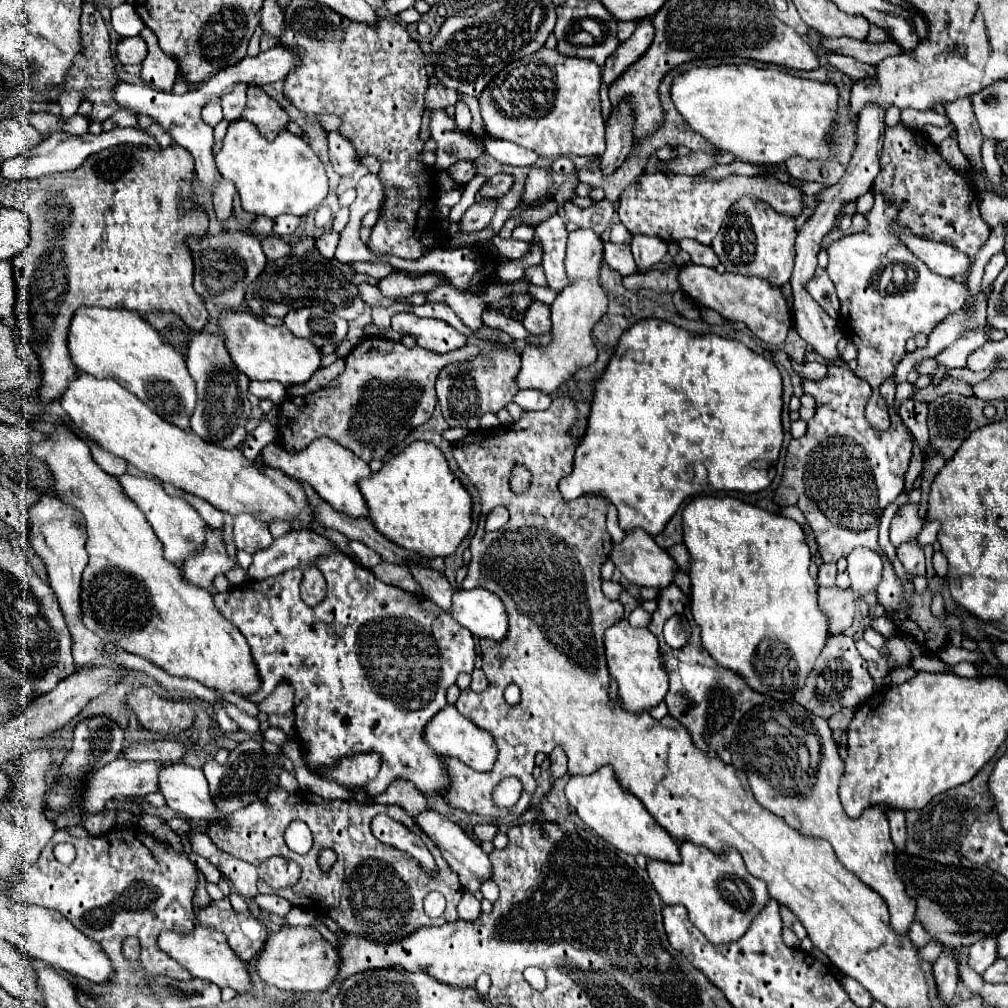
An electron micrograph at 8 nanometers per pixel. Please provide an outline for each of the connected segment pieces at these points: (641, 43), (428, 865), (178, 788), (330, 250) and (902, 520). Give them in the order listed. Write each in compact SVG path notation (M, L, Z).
M642 19L634 35L628 41L620 43L612 53L612 57L608 57L602 73L604 83L610 85L614 79L618 79L650 47L652 39L654 39L654 25L650 19Z
M376 815L372 819L372 833L378 841L382 841L386 845L392 845L392 847L396 847L400 851L406 851L412 857L416 857L420 867L424 871L428 871L430 877L436 875L434 857L428 851L428 847L424 845L424 841L418 835L414 835L412 831L408 831L404 825L400 825L398 821L390 819L388 815Z
M176 763L160 769L158 791L164 795L166 805L184 819L222 821L224 813L216 811L208 793L208 781L202 769Z
M326 231L326 233L322 233L322 235L316 239L316 247L318 247L318 251L320 251L326 259L332 259L336 247L338 247L338 241L340 241L340 233L336 233L336 231Z
M904 505L896 511L890 523L890 541L894 547L900 547L904 543L916 541L922 531L922 521L918 517L918 505Z

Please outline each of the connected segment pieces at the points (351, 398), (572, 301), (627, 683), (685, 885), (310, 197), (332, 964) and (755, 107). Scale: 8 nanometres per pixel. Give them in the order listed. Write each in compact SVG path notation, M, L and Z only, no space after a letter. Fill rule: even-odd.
M366 337L364 343L356 345L354 351L346 357L346 371L334 379L328 387L316 391L316 393L308 393L304 397L294 397L288 399L282 407L280 407L280 437L282 437L282 445L286 451L300 451L304 447L308 447L314 439L318 437L328 437L338 441L340 445L348 447L350 451L354 451L362 461L372 461L372 459L384 459L386 451L392 449L394 445L398 445L408 433L410 429L414 429L414 425L422 425L430 419L432 411L434 411L434 403L436 403L436 391L434 391L434 381L438 371L448 365L448 363L458 363L458 361L470 361L472 357L476 357L480 349L478 347L460 347L454 349L450 353L434 353L430 349L424 347L404 347L402 343L394 343L388 339L378 339L378 337ZM364 393L370 393L374 399L370 403L366 403Z
M576 229L568 237L566 251L566 275L570 283L558 291L552 311L552 341L548 345L528 343L522 351L522 369L516 375L518 389L536 389L548 397L558 395L558 391L570 381L570 377L596 361L596 345L592 341L594 323L606 313L606 293L598 285L598 271L604 259L604 243L590 229Z
M620 619L604 633L604 651L610 677L618 683L618 701L632 713L646 711L660 703L668 693L668 677L660 663L658 641L648 629L634 629L626 619Z
M680 843L680 865L666 865L660 861L648 861L650 881L664 905L684 905L690 921L704 937L714 945L726 945L738 941L754 921L754 917L768 905L770 895L766 883L752 877L742 857L734 849L726 849L720 857L710 849L692 843Z
M244 119L232 121L224 137L222 149L216 155L220 175L234 183L242 209L254 215L278 217L282 213L304 217L316 209L328 193L328 177L318 155L308 143L288 131L280 131L274 141L260 137L258 129Z
M282 927L268 935L256 959L256 973L268 985L286 991L326 991L336 979L336 949L314 927Z
M754 65L694 67L674 77L670 97L692 131L702 135L718 151L732 153L744 161L780 165L794 155L804 159L826 159L830 155L826 137L838 109L838 89L830 83L806 81L780 69L758 69Z

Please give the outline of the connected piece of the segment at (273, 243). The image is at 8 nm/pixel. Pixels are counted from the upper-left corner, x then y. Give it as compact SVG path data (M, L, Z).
M264 237L262 239L262 249L264 249L264 255L266 255L268 263L270 263L274 259L282 259L290 251L290 245L284 243L278 237Z

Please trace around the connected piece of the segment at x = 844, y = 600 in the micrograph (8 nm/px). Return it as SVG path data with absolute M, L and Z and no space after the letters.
M818 589L818 605L820 611L828 617L828 631L830 633L842 633L846 627L854 621L854 603L856 597L852 597L850 589Z

